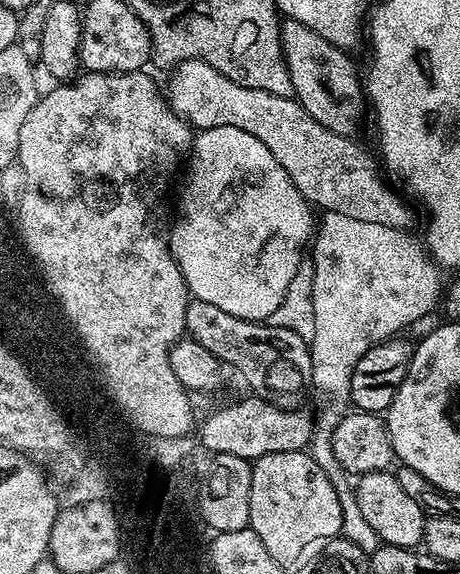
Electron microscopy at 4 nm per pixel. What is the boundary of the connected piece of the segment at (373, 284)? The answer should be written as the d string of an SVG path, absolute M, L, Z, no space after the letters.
M324 212L317 221L312 236L312 253L310 259L314 274L312 280L312 307L314 309L315 333L309 343L311 356L311 372L309 379L316 389L326 398L324 410L315 419L314 435L310 437L308 452L316 464L332 480L332 488L336 488L336 496L342 509L341 537L347 538L356 548L360 548L367 556L374 553L380 545L376 531L364 520L360 512L360 504L356 504L354 486L344 468L340 468L340 460L336 460L336 452L332 452L332 435L340 420L349 413L352 373L360 362L360 357L370 351L373 346L393 339L400 330L409 329L420 317L431 313L438 305L444 292L443 273L438 264L430 258L425 247L410 237L405 230L388 228L387 225L369 223L366 220L353 219L352 216L341 215L340 212Z

